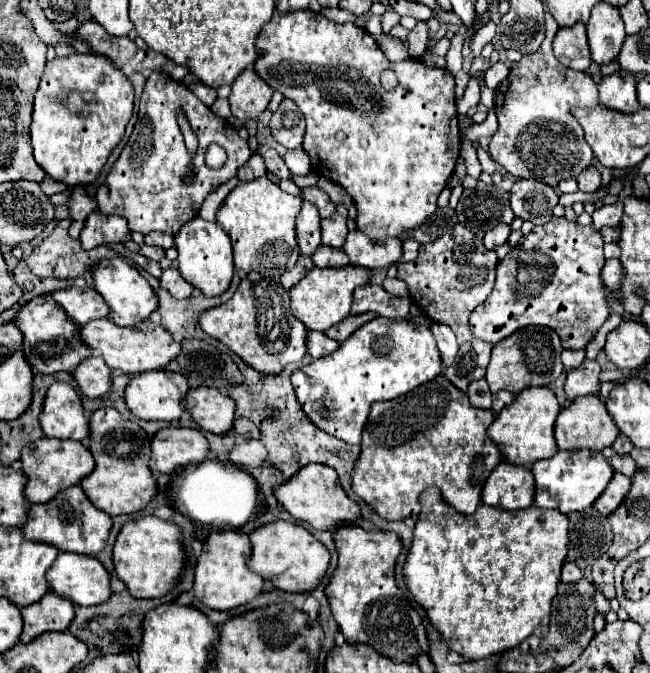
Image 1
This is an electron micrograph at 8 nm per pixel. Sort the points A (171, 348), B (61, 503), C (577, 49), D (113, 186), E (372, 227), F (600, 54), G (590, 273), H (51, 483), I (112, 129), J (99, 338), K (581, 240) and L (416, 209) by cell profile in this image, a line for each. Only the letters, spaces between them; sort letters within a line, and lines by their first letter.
A J
B
C
D
E L
F
G K
H
I

